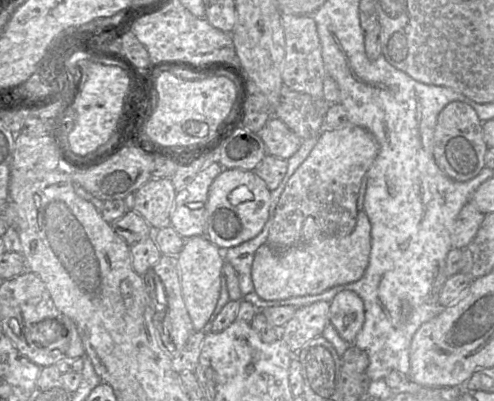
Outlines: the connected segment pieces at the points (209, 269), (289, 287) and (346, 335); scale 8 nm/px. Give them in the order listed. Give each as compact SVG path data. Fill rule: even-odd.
M205 235L185 239L177 255L178 273L182 296L195 331L210 331L215 317L215 308L222 287L222 267L225 262L223 251L211 243Z
M359 211L353 231L344 237L321 235L283 251L277 251L265 243L256 250L253 258L253 292L264 300L277 301L318 295L333 287L356 282L365 273L370 251L371 223L363 211Z
M353 291L338 292L329 303L329 321L340 336L350 345L361 330L364 320L364 304Z

